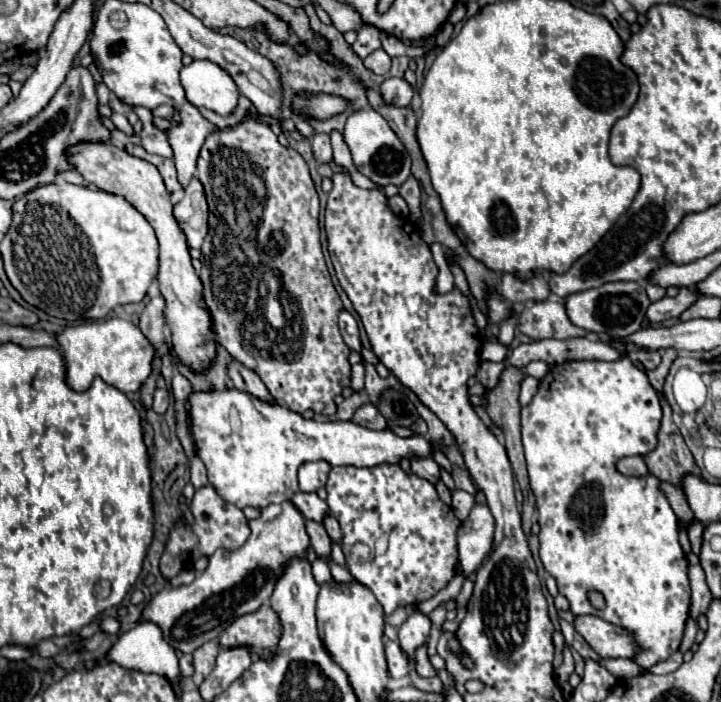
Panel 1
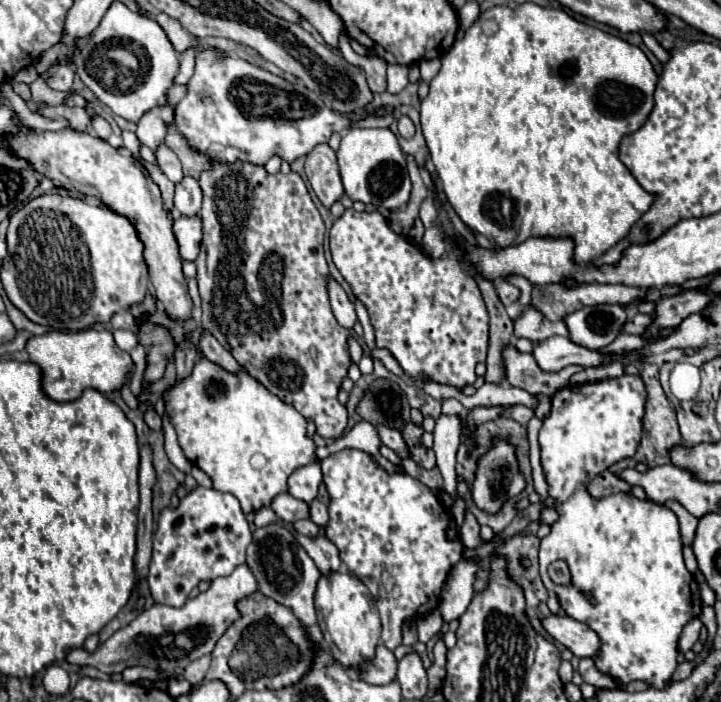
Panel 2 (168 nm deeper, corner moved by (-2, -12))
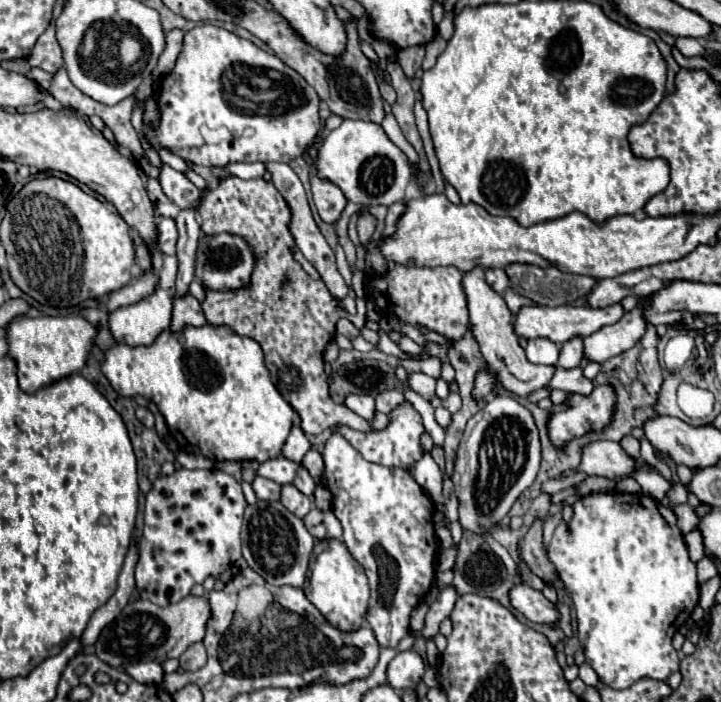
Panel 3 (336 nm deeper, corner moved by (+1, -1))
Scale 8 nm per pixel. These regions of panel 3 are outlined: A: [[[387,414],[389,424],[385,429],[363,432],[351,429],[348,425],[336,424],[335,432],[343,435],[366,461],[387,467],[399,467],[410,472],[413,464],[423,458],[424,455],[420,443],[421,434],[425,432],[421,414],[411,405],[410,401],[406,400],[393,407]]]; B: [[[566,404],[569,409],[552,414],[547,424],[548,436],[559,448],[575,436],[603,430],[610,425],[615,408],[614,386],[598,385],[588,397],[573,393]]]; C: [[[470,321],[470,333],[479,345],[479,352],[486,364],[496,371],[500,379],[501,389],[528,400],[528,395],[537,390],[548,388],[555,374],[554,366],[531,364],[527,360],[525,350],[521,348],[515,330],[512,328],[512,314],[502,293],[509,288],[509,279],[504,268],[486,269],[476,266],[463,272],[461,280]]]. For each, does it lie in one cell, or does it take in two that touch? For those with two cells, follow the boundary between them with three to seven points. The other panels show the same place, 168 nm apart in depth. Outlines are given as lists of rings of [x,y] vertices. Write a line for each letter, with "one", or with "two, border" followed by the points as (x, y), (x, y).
A: one
B: one
C: two, border (484, 270), (486, 282), (501, 294)

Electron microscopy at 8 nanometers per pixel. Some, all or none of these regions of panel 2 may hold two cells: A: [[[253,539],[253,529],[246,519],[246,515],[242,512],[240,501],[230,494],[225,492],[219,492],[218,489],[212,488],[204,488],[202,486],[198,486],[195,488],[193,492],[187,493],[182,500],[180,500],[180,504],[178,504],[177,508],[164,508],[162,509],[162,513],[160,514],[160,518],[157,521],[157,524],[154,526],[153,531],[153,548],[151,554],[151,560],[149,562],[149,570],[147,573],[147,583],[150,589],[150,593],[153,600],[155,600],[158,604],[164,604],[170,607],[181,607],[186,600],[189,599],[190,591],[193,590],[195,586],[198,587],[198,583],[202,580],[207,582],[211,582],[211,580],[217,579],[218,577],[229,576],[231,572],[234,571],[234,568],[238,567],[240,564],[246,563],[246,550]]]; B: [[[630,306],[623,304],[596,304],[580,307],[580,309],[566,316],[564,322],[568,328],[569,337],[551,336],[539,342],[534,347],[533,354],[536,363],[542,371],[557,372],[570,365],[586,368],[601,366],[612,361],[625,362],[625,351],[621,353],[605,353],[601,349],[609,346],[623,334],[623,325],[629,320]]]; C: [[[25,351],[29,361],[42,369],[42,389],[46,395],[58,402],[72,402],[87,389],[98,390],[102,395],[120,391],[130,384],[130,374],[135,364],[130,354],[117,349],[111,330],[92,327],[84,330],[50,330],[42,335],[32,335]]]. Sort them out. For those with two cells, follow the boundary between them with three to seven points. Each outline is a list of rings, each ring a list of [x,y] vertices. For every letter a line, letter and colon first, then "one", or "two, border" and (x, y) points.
A: one
B: two, border (569, 336), (579, 345), (600, 349)
C: one

